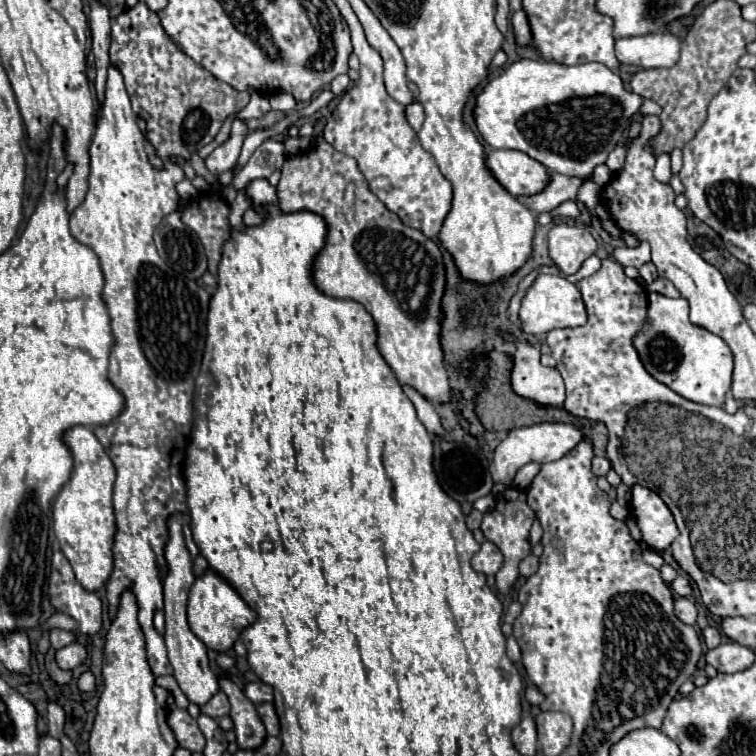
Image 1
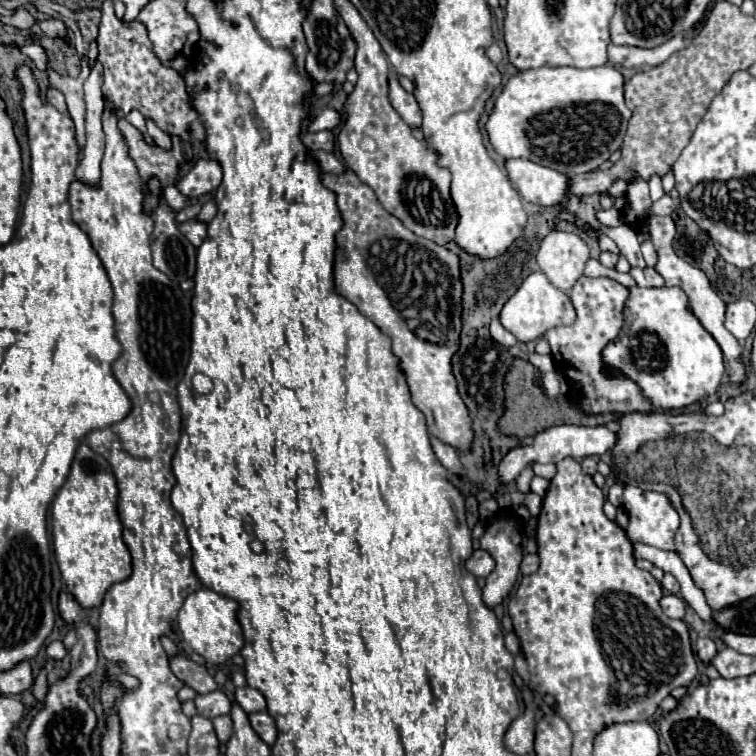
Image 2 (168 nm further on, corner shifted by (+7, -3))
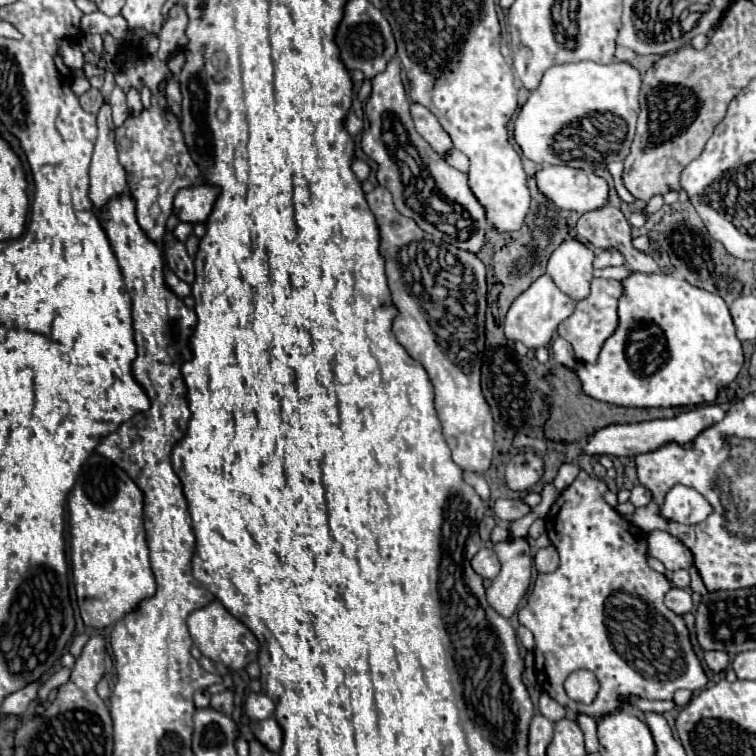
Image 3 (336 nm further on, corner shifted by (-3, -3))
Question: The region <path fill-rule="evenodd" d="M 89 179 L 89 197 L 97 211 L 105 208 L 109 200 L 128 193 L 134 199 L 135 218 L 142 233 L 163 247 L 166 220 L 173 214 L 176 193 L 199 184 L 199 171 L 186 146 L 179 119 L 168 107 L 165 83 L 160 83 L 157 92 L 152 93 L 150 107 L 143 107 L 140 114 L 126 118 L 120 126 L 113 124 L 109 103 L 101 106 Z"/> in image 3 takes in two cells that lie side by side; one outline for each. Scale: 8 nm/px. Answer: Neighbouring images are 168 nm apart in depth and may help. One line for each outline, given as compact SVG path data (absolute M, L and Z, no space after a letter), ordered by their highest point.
M160 83L157 92L152 93L150 107L143 107L140 114L126 118L122 125L115 127L114 135L118 158L126 172L128 194L134 199L136 221L142 233L162 248L163 237L167 234L166 220L173 214L176 193L183 188L193 188L199 184L199 171L186 146L179 119L170 112L168 107L165 83Z
M109 103L97 112L97 139L89 166L89 197L95 209L105 208L109 200L128 193L126 172L115 146L115 125Z

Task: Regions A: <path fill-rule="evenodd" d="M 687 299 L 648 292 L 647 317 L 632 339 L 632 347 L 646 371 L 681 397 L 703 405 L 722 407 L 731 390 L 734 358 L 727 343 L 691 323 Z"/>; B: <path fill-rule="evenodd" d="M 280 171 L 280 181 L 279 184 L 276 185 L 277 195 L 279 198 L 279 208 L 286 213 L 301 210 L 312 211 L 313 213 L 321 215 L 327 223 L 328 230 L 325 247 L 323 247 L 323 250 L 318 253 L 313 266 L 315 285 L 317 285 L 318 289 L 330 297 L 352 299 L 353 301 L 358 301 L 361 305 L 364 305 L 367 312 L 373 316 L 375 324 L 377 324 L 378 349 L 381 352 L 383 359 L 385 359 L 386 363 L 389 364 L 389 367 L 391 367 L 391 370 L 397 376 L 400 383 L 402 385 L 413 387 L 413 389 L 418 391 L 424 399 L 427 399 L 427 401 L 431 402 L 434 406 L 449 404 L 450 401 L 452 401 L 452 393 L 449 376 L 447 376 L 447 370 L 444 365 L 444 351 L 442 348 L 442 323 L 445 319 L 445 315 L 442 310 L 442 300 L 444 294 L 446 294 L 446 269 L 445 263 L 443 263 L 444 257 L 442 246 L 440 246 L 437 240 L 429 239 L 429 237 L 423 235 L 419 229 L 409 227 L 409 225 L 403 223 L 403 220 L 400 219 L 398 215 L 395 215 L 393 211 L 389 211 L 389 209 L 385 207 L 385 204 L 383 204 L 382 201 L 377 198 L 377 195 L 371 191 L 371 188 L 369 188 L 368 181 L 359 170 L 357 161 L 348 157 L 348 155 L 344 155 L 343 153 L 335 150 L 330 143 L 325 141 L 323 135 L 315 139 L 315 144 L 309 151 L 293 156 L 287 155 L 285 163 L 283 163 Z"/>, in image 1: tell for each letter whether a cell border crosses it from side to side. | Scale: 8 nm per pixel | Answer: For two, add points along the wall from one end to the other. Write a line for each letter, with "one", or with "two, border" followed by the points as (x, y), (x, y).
A: one
B: one

